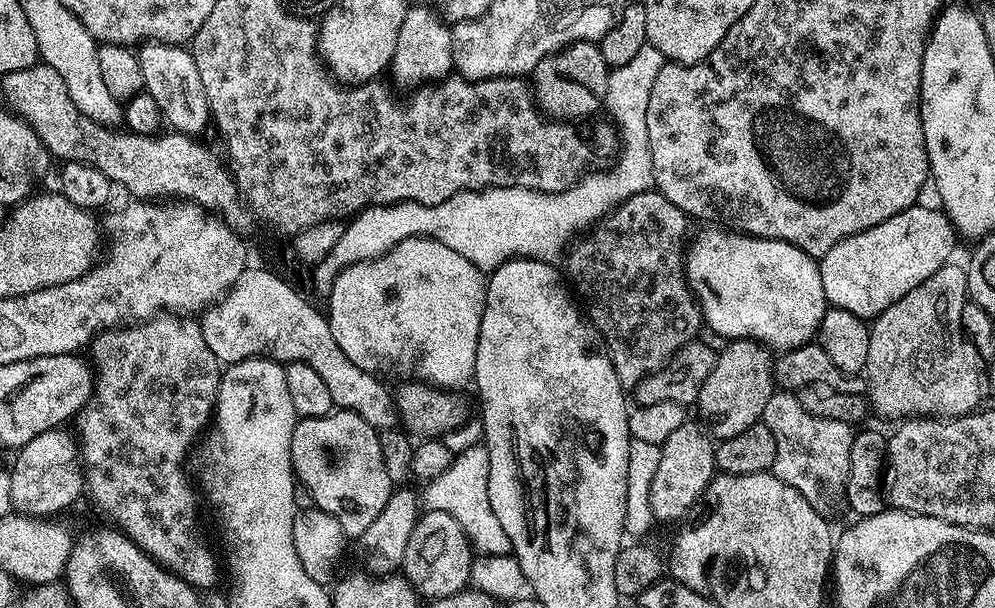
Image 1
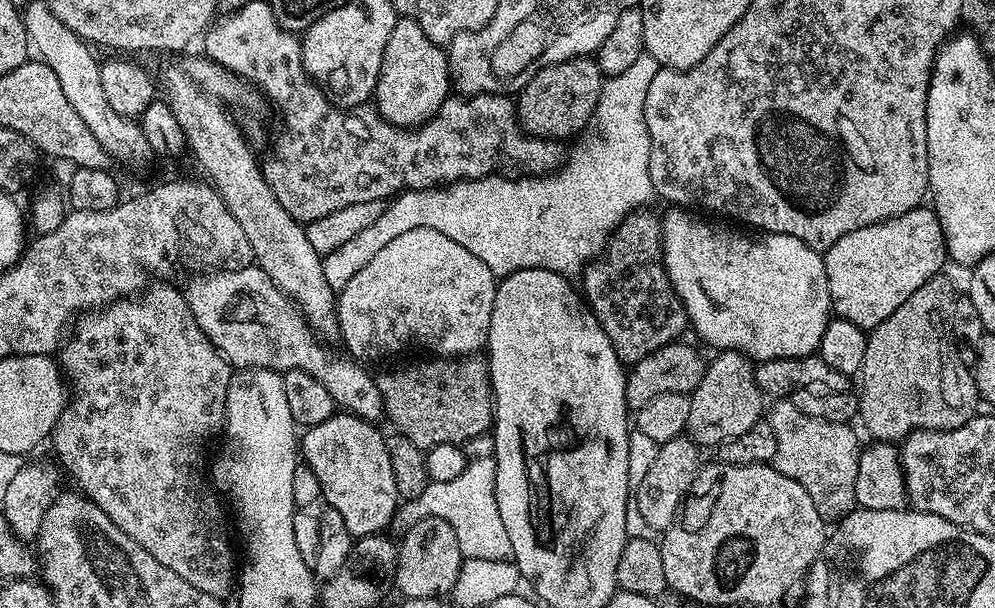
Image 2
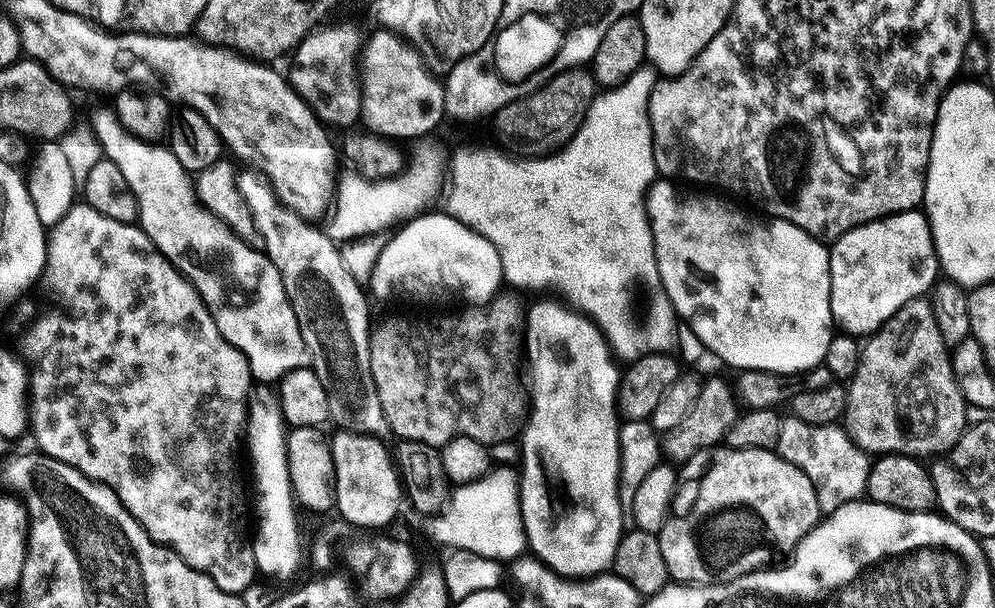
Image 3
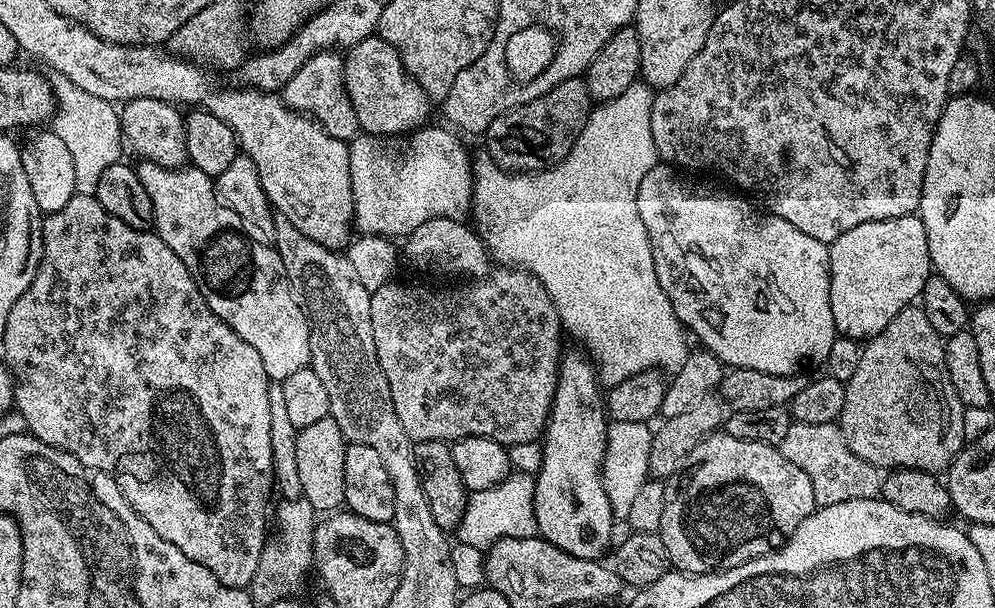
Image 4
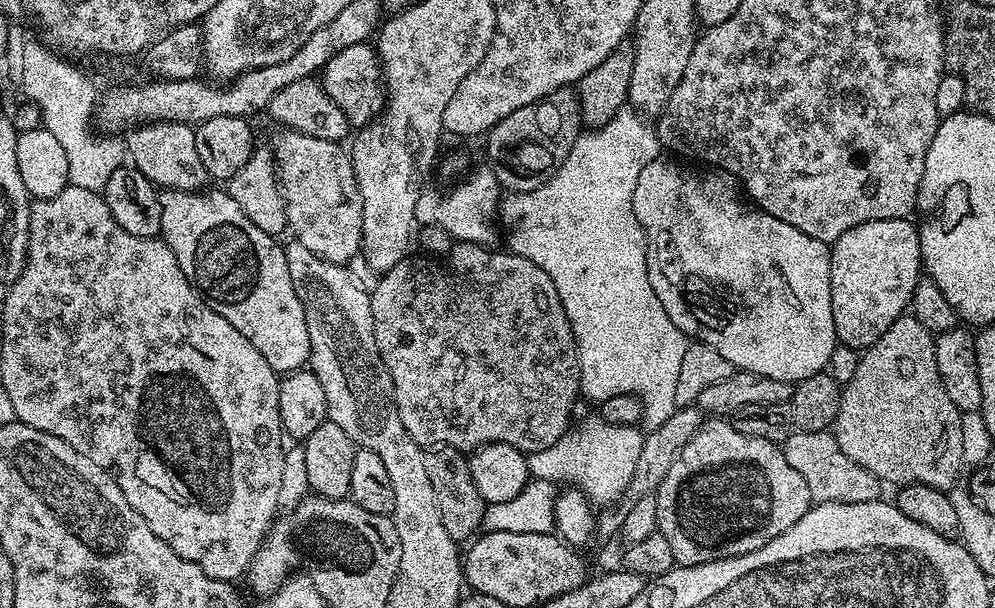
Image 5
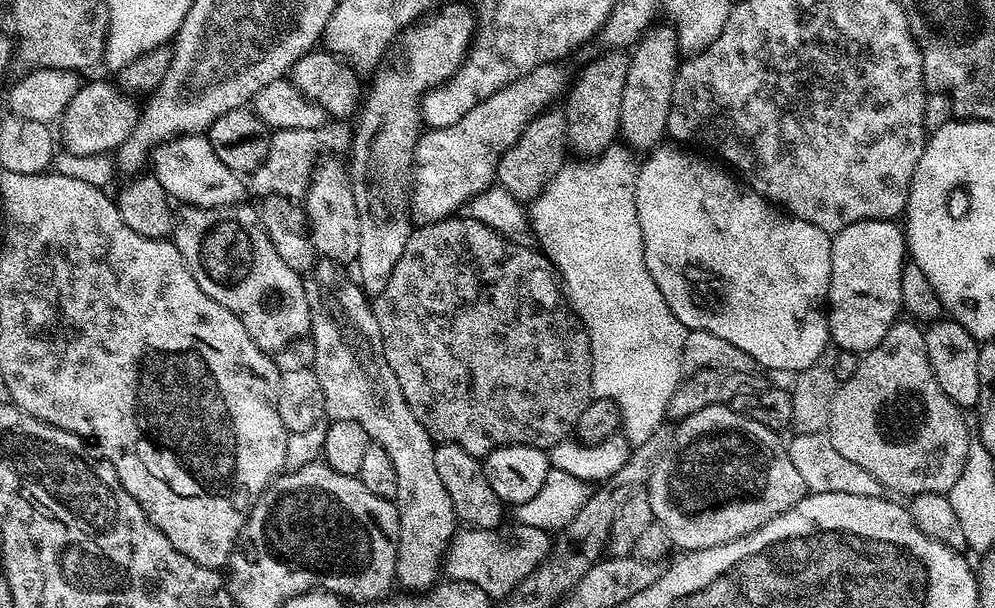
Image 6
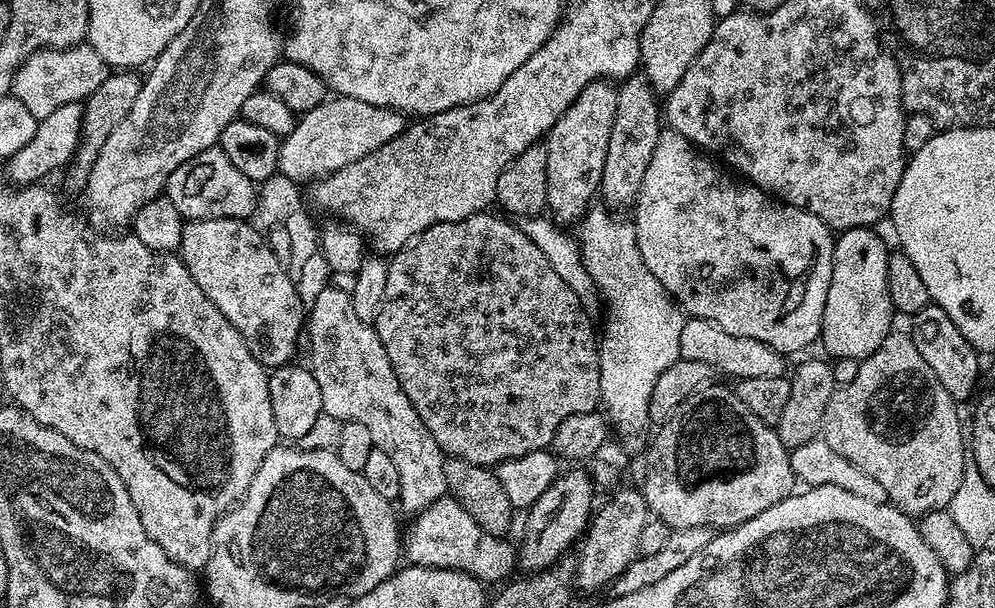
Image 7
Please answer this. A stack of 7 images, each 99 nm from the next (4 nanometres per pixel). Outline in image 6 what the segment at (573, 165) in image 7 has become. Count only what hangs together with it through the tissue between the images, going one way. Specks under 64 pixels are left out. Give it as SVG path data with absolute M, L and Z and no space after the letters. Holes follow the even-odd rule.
M624 50L608 51L612 52L590 61L585 66L584 73L570 84L563 101L565 104L562 104L567 147L571 151L573 148L574 151L581 152L584 158L603 156L604 151L613 147L614 141L620 135L622 89L626 86L626 70L630 56Z

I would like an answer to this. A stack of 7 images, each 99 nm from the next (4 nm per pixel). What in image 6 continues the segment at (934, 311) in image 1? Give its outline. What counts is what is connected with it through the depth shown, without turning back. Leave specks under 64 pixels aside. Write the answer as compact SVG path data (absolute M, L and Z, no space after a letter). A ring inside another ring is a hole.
M907 323L893 324L878 346L860 356L860 365L858 370L854 370L854 378L843 381L837 387L834 402L830 402L826 435L838 454L850 458L850 462L862 466L862 470L869 474L874 474L874 478L878 478L889 493L901 492L905 498L935 492L948 494L951 493L954 482L958 482L962 466L966 466L970 424L969 421L968 424L964 421L965 413L960 405L947 396L942 386L938 386L930 370L928 356L924 353L923 331L915 323ZM876 416L909 416L912 421L908 428L891 436L886 425L876 424Z

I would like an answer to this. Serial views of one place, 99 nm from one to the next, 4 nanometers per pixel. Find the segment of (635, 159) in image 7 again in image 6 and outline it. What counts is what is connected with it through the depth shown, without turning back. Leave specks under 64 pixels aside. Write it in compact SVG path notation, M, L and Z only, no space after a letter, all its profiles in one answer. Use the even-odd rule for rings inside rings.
M667 31L647 32L639 37L638 43L630 52L626 86L622 89L619 135L621 141L625 140L629 144L629 149L637 148L641 154L657 147L663 141L660 139L665 139L672 101L672 83L676 80L678 71L678 48L675 39Z

